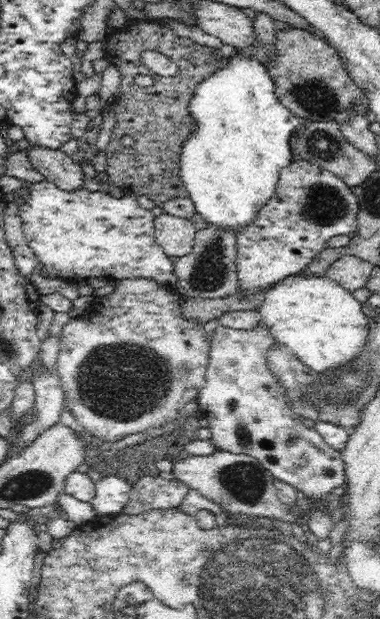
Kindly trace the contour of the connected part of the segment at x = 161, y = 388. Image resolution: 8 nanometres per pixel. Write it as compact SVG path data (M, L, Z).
M144 278L118 280L116 289L110 295L94 297L92 305L86 309L86 313L82 317L70 319L70 322L60 331L62 341L60 341L60 350L54 367L58 370L58 376L64 386L65 408L71 411L74 419L84 427L86 436L99 437L106 442L107 446L112 446L112 441L130 439L133 433L140 433L149 427L161 427L180 418L179 412L185 405L193 399L198 400L198 395L206 383L205 371L209 362L210 341L207 341L204 324L192 322L182 316L182 302L176 295L173 286L158 285L156 280Z

